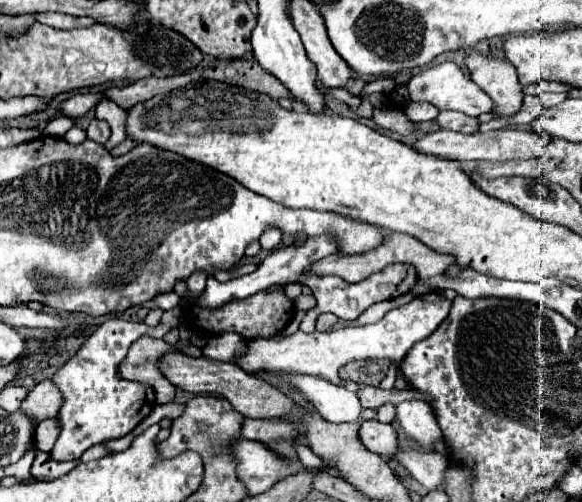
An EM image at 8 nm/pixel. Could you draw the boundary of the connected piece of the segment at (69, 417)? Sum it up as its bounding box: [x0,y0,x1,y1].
[51,306,183,462]

